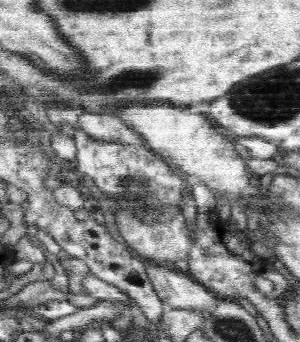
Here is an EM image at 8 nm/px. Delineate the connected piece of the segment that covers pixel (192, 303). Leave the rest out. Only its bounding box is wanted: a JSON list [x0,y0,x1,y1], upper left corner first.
[145,264,216,317]

